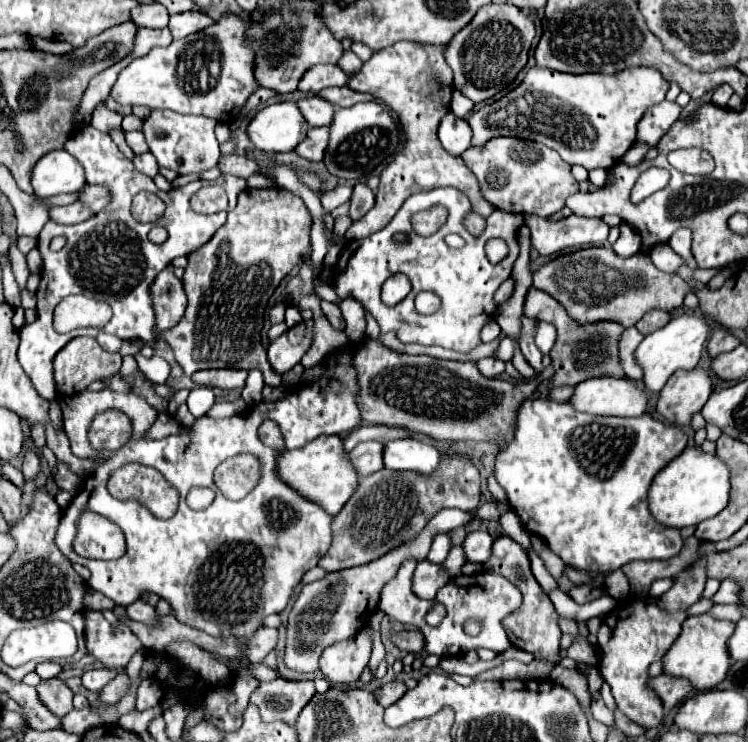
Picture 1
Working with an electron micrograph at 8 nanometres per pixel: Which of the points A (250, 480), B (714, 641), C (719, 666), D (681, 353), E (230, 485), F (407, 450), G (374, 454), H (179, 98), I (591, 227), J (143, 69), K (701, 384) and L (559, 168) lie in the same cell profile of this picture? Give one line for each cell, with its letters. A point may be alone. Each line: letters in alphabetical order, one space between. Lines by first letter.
A E
B C
D
F
G
H J
I
K
L

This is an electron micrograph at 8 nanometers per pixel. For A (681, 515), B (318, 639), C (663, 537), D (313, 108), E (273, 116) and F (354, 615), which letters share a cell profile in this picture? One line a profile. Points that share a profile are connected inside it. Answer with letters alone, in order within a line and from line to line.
A
B F
C
D
E

